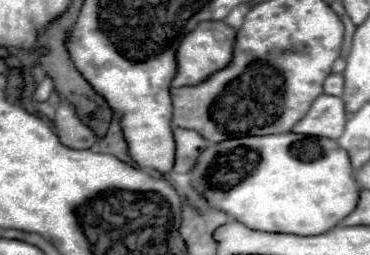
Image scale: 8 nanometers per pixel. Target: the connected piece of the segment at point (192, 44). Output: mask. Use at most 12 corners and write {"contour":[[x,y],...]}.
{"contour":[[206,20],[178,46],[172,86],[194,86],[232,58],[236,30]]}

